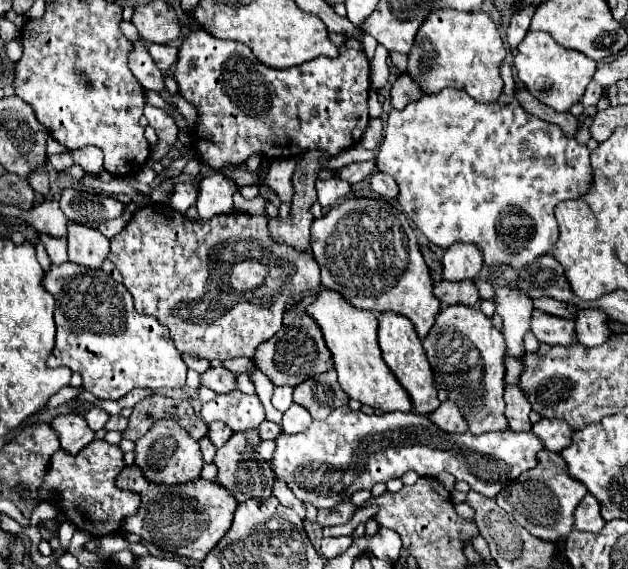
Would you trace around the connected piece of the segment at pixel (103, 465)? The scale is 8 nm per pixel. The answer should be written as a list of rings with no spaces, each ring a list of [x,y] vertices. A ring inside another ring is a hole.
[[[94,440],[76,456],[66,454],[62,448],[54,452],[36,498],[32,498],[30,490],[26,490],[22,484],[16,486],[16,492],[30,506],[52,502],[66,516],[66,520],[70,520],[82,532],[88,532],[92,536],[110,536],[118,534],[122,530],[122,520],[136,514],[140,506],[136,492],[124,492],[114,486],[114,478],[122,468],[124,452],[120,446],[108,444],[106,440]]]

